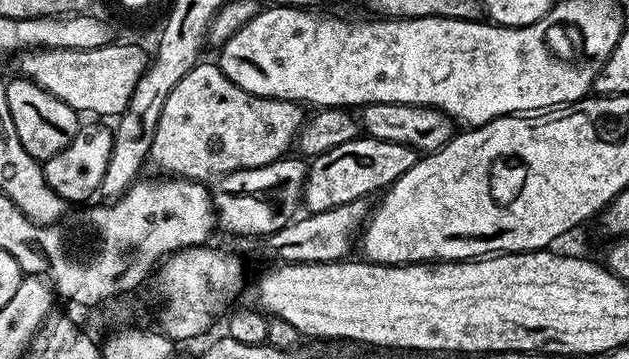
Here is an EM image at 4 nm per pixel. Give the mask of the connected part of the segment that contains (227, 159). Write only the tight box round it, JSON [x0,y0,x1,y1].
[151,62,306,182]

